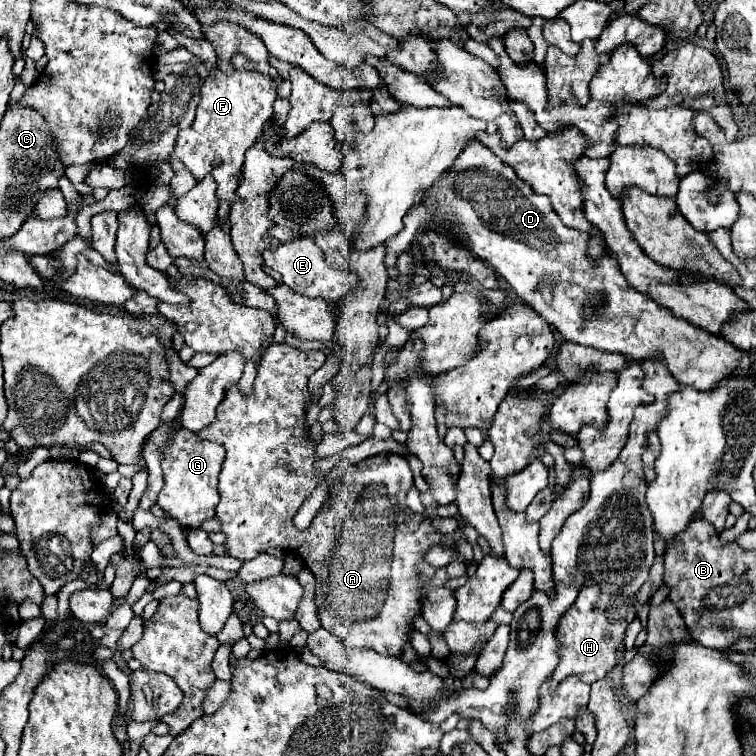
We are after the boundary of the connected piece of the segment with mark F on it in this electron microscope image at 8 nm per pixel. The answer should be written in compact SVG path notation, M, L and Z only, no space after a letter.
M235 56L235 74L225 76L221 70L215 70L213 76L209 76L209 84L203 84L199 92L201 100L195 120L191 128L181 130L181 138L177 138L175 144L175 156L179 156L193 178L199 182L211 174L219 184L217 198L227 202L235 200L235 190L239 186L237 176L245 160L245 150L261 136L263 124L273 116L273 102L277 100L275 80L265 74L245 70L243 66L247 62L249 60L245 56Z

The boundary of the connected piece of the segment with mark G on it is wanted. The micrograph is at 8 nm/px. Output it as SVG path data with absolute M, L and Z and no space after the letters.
M177 430L171 440L163 446L163 488L159 492L159 508L163 508L171 518L177 520L187 529L198 528L203 521L213 518L215 506L219 504L217 478L221 472L221 464L225 460L225 448L221 444L201 440L195 432Z

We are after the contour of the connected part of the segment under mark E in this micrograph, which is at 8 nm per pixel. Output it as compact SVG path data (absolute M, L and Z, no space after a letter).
M295 238L287 244L281 244L275 250L265 250L263 264L267 268L273 268L275 272L279 272L283 278L283 284L289 286L295 294L303 294L307 298L323 298L329 304L341 300L359 282L357 274L353 274L353 272L347 274L339 268L327 266L323 252L317 248L317 244L311 238Z

